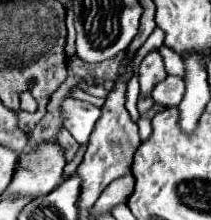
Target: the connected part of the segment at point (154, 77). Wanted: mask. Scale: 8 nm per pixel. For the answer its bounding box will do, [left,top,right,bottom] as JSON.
[140,50,168,96]

